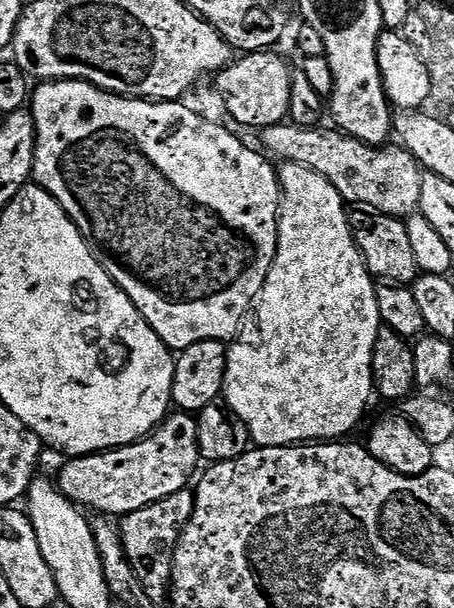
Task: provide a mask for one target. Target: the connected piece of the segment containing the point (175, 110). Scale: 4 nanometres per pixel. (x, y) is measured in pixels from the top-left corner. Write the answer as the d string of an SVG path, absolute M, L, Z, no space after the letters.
M83 79L41 81L31 91L31 114L37 134L32 173L36 186L51 193L51 197L59 201L61 208L67 212L81 231L82 237L89 243L89 248L103 265L105 272L120 285L127 297L131 297L147 325L151 325L157 336L177 353L195 345L195 341L229 341L234 338L232 335L240 329L245 314L248 311L250 314L275 259L277 220L281 217L281 181L278 168L260 150L252 151L239 136L232 135L227 128L204 119L199 112L192 111L183 104L181 101L130 99L127 95L115 95L112 91L99 89Z

